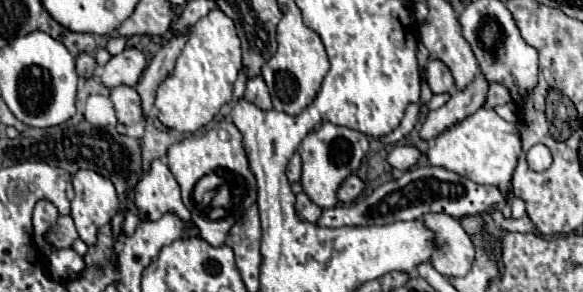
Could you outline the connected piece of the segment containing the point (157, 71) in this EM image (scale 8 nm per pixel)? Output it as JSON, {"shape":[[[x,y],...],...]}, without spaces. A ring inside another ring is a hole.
{"shape":[[[184,32],[184,34],[176,34],[174,38],[170,38],[160,50],[158,54],[152,58],[150,66],[144,70],[138,86],[136,86],[136,92],[140,94],[142,98],[142,110],[144,110],[144,116],[148,116],[148,112],[152,110],[154,106],[154,98],[156,98],[156,90],[160,86],[160,82],[172,72],[172,66],[178,58],[178,54],[182,52],[186,40],[188,40],[188,34],[190,32]]]}

